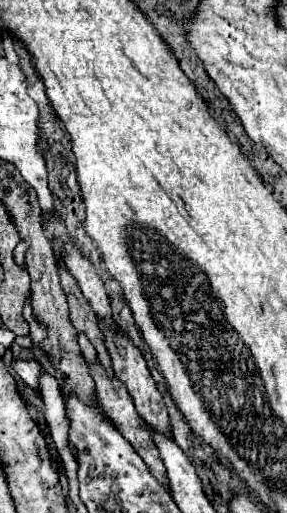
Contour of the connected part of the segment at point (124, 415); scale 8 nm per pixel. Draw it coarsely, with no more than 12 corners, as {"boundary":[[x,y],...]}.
{"boundary":[[90,363],[100,407],[160,483],[166,469],[148,425],[116,375]]}

